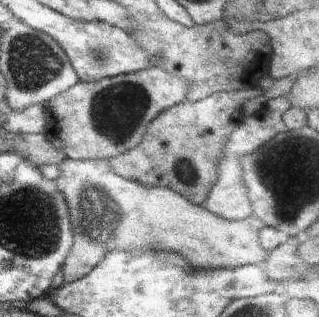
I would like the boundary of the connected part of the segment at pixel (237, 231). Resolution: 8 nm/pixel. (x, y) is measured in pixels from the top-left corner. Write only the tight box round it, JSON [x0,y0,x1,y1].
[57,159,265,283]

